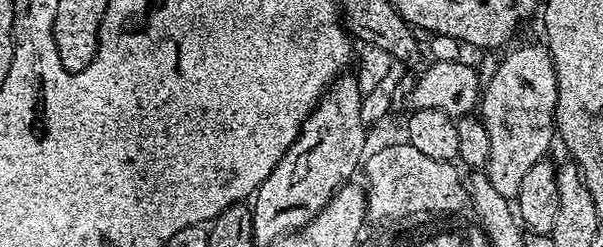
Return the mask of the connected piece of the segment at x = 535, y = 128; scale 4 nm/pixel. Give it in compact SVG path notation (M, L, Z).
M530 43L527 47L518 47L515 51L507 50L506 56L502 59L502 64L495 69L490 75L490 80L485 80L484 86L480 91L480 118L482 124L488 129L488 138L492 140L492 149L488 152L488 161L484 168L486 176L492 181L492 185L496 185L496 193L507 197L517 196L520 189L520 181L524 181L525 175L528 173L528 169L532 169L532 165L536 165L541 159L547 158L548 152L546 150L550 147L550 142L555 142L556 128L554 126L554 114L556 113L556 69L554 68L554 62L550 56L549 50L545 46Z

